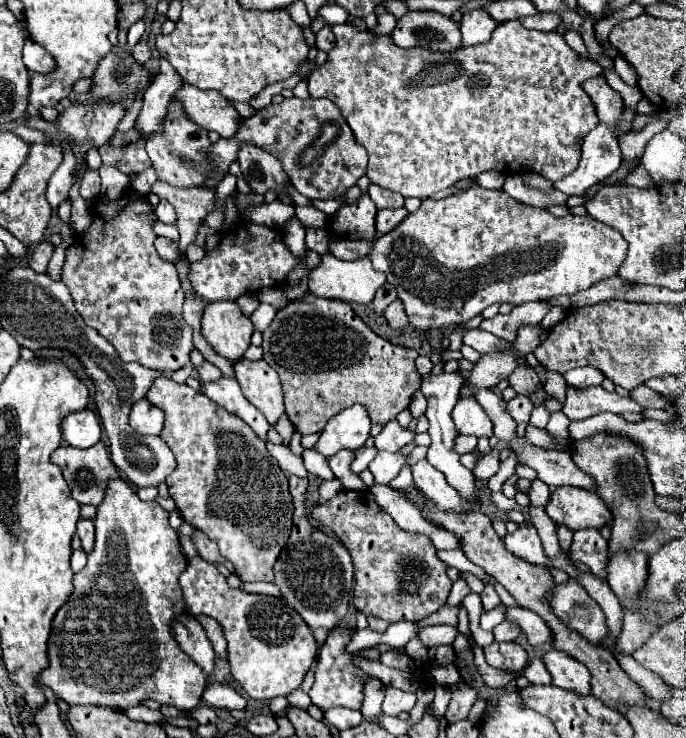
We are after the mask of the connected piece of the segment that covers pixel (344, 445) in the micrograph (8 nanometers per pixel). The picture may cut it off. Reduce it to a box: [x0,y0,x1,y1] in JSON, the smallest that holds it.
[313,405,371,457]

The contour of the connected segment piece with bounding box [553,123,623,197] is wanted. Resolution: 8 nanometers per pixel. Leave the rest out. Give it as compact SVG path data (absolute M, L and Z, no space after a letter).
M597 125L583 141L581 145L581 159L573 173L563 177L561 181L555 181L553 187L563 191L565 195L583 195L589 187L597 185L605 177L609 177L613 171L621 165L621 149L617 137L609 133L607 125Z

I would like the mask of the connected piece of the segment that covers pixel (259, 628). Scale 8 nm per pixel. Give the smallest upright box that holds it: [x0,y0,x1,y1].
[179,557,317,701]

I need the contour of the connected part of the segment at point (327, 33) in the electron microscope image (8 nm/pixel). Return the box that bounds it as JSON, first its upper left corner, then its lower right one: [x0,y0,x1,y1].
[315,25,335,53]

